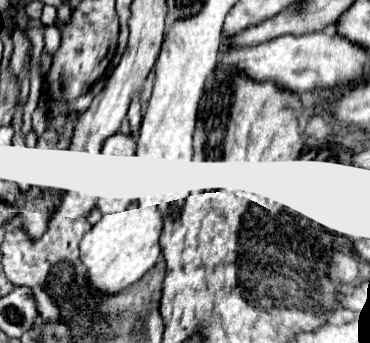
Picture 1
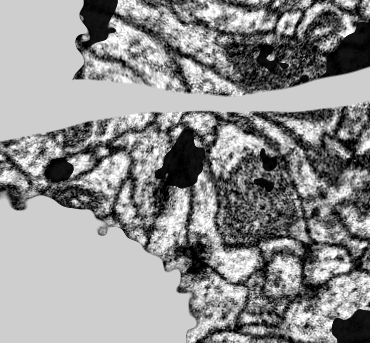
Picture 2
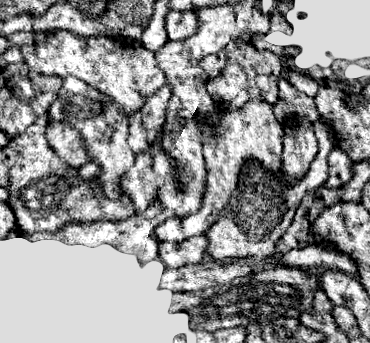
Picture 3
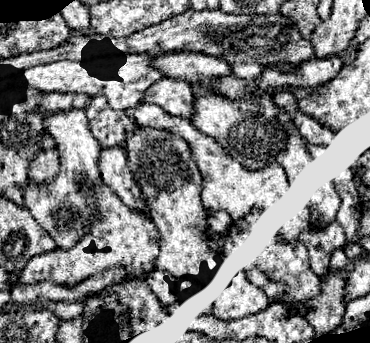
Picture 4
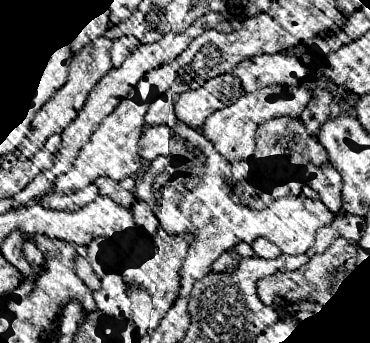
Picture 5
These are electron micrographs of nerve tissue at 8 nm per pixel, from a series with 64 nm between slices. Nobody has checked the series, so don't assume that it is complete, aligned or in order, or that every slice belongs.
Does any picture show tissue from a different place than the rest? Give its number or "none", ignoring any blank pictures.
1

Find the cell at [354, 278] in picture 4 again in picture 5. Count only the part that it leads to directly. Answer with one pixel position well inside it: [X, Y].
[368, 109]

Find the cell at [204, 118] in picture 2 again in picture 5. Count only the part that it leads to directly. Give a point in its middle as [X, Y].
[153, 142]

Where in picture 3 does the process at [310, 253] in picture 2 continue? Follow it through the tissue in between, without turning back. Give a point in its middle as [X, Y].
[339, 169]

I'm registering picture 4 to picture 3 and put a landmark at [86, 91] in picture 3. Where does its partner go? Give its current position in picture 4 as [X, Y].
[79, 235]

